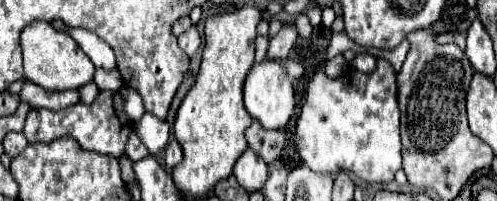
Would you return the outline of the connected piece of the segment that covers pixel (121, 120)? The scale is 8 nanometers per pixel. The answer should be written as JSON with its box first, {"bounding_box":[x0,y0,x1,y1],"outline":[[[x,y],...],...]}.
{"bounding_box":[24,90,132,158],"outline":[[[102,90],[94,104],[86,106],[78,102],[74,106],[68,106],[66,110],[60,110],[60,114],[52,110],[30,110],[24,124],[24,136],[28,142],[52,142],[62,136],[72,136],[84,150],[110,154],[114,158],[124,154],[130,130],[132,122],[122,108],[120,92],[108,92],[108,90]]]}

